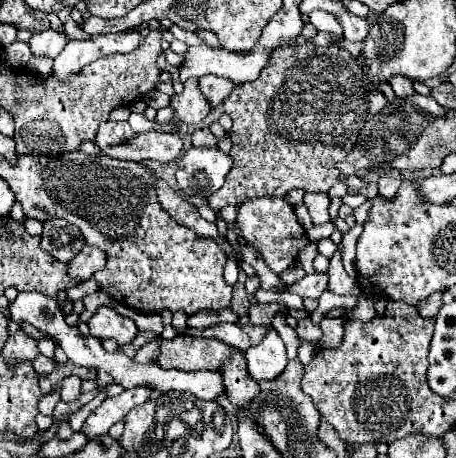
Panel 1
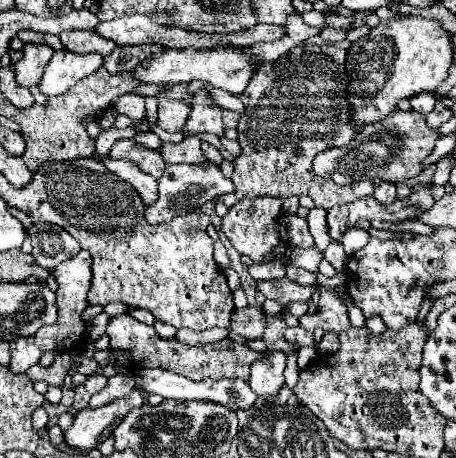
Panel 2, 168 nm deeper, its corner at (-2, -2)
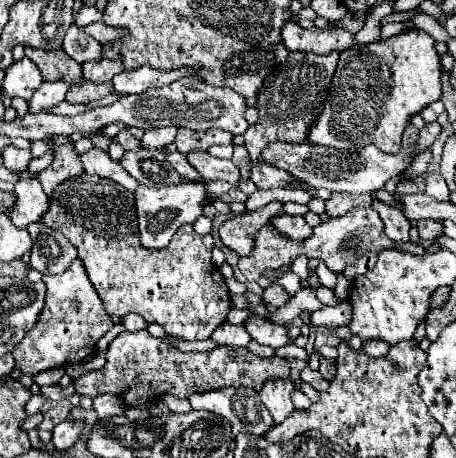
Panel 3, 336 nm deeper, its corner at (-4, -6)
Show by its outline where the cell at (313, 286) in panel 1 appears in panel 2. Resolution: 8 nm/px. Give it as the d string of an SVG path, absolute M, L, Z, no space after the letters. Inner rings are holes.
M287 277L277 279L277 281L259 281L257 287L267 299L273 299L273 301L277 301L281 305L289 305L293 301L309 301L311 295L315 293L315 287L297 285Z

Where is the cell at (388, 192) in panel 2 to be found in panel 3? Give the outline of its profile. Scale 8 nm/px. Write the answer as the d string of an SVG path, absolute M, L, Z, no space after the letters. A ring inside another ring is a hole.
M375 199L373 209L379 213L385 225L385 235L397 243L409 243L409 219L393 205L385 205L383 201Z

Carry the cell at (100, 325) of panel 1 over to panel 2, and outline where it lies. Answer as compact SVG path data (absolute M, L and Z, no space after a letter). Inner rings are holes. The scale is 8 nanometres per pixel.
M119 315L109 321L107 325L107 335L111 339L111 349L127 351L131 355L131 371L139 369L153 369L161 367L167 371L173 371L177 375L183 375L193 381L203 381L203 379L223 379L223 377L237 377L237 379L249 379L251 375L251 365L255 361L265 359L265 353L255 353L247 345L241 345L233 339L223 339L211 345L183 345L175 339L161 339L153 327L139 323L131 315Z

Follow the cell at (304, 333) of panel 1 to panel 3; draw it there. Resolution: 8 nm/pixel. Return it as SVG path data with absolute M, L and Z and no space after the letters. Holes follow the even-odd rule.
M251 315L251 317L247 319L247 331L249 331L249 335L251 335L257 343L269 345L269 347L273 347L273 349L291 343L291 339L287 339L287 329L285 329L285 327L273 325L271 321L261 319L259 315Z

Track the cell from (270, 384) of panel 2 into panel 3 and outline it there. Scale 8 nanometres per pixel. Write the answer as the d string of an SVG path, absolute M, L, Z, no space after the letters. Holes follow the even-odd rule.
M269 379L263 389L259 391L263 405L279 425L295 407L291 401L291 391L293 391L293 381L287 379Z

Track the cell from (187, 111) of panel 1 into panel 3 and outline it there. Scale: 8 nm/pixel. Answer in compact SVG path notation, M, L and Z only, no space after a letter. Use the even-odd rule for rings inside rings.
M161 127L161 129L147 131L141 141L143 141L143 147L147 149L159 149L173 143L175 135L177 135L177 127Z

